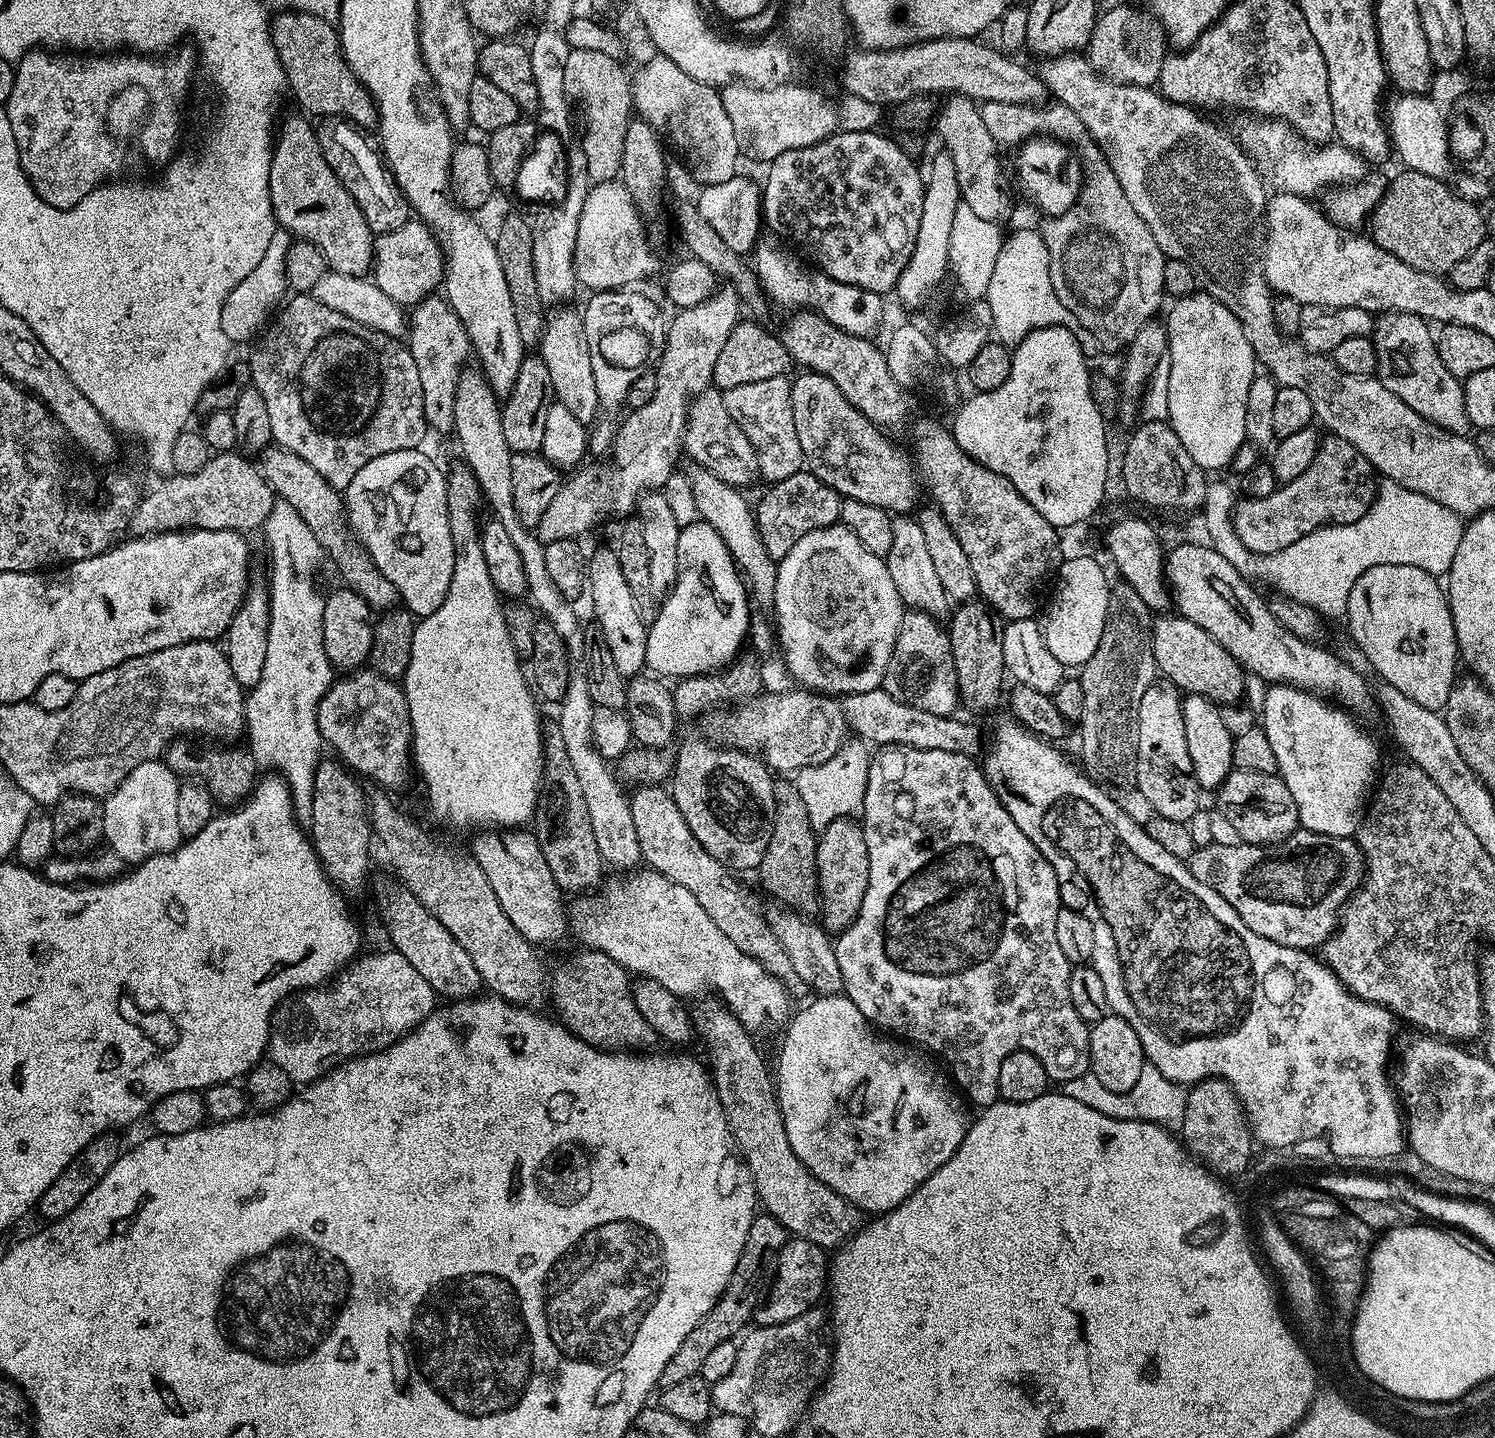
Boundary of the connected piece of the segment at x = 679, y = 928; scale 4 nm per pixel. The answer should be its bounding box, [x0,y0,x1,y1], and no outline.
[570,866,790,1034]

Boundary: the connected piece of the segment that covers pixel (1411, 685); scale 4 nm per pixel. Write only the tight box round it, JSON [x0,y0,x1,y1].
[1346,564,1458,713]

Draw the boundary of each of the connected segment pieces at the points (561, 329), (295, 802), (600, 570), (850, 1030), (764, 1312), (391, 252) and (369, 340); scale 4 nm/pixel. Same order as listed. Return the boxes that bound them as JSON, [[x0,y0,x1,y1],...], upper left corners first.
[[538,306,602,426],[244,499,334,818],[586,547,648,678],[774,994,970,1214],[754,1238,829,1326],[371,218,444,306],[250,293,429,490]]

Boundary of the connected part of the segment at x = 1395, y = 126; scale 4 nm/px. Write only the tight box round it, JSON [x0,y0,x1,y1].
[1385,94,1454,179]

